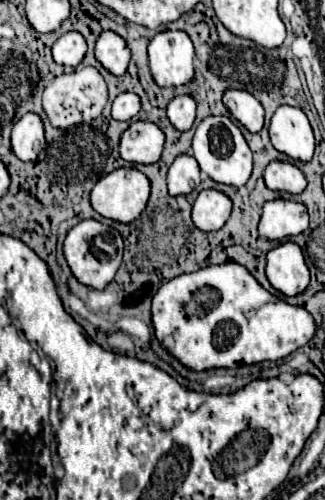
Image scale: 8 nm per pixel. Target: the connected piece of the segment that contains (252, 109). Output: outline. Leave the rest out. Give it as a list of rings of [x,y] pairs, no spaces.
[[[232,88],[232,90],[224,92],[222,102],[228,108],[230,116],[234,116],[238,122],[242,122],[252,134],[262,130],[264,108],[262,108],[262,104],[250,92]]]

